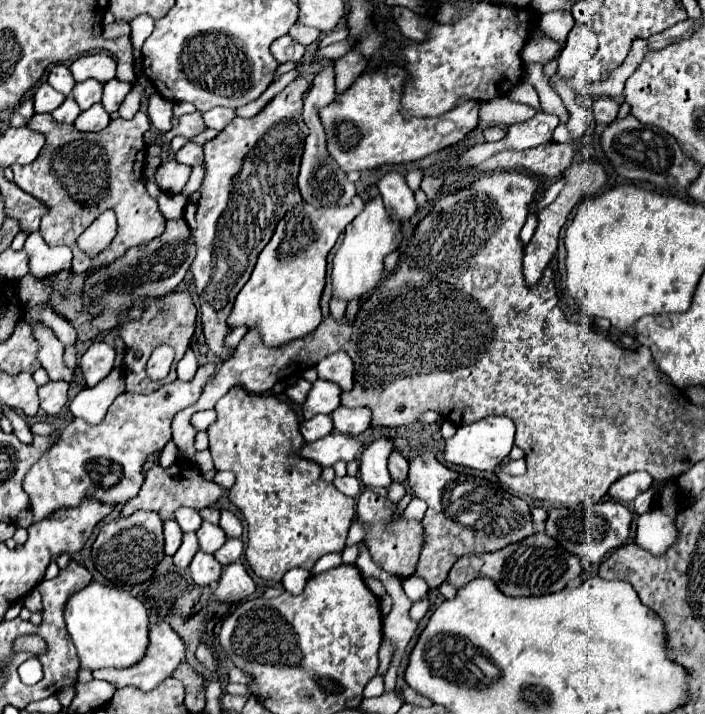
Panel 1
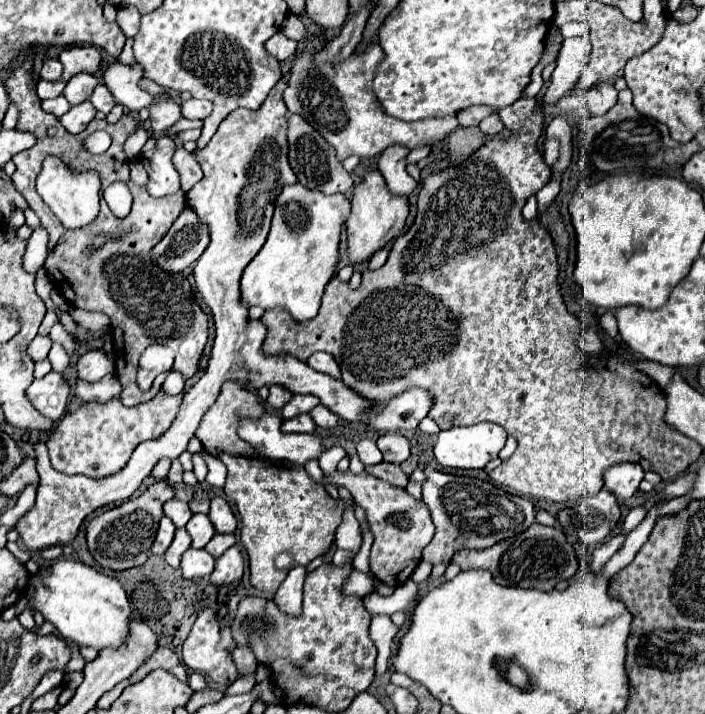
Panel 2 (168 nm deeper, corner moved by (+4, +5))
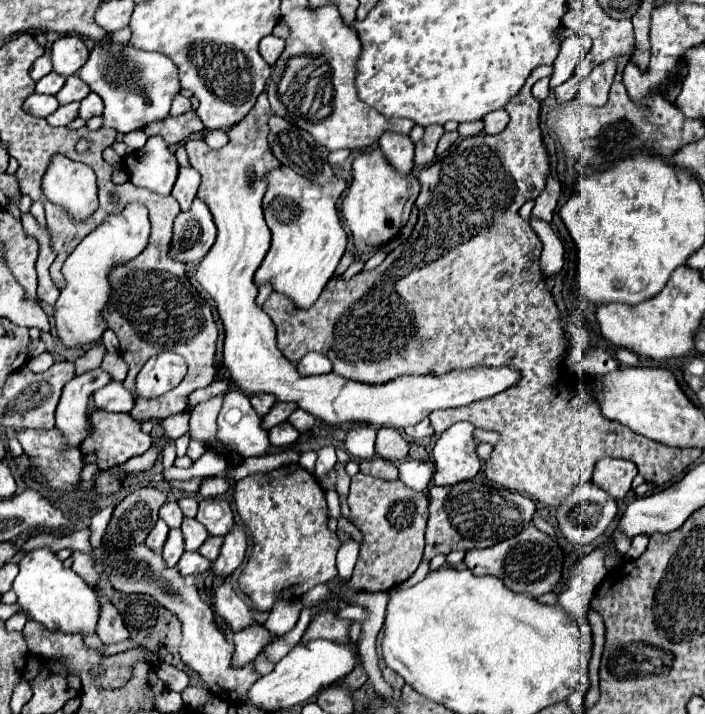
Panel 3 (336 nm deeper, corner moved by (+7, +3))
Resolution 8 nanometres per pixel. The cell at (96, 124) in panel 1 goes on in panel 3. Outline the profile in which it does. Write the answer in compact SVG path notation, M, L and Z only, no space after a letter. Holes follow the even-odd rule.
M80 103L60 105L54 113L50 113L50 115L46 117L46 121L48 121L50 125L54 125L54 127L64 127L64 125L68 125L70 121L74 121L74 119L78 117L78 107L80 107Z

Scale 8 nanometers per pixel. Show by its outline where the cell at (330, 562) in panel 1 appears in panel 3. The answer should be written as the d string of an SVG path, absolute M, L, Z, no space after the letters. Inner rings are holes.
M352 539L342 541L342 545L338 549L338 557L336 557L340 579L350 579L352 577L352 569L356 565L356 559L358 559L358 543L352 541Z

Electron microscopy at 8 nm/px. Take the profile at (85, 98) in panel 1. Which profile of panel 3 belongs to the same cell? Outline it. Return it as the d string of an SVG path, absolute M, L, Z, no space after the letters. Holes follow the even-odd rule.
M72 75L66 79L64 87L56 93L56 99L60 105L66 105L66 103L72 103L72 101L82 101L86 95L90 93L88 85L84 85L84 81L80 81L80 77Z

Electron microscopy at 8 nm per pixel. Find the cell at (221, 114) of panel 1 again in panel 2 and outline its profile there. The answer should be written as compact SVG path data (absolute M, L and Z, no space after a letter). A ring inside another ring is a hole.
M187 99L181 105L185 119L205 119L211 115L211 101L207 99Z

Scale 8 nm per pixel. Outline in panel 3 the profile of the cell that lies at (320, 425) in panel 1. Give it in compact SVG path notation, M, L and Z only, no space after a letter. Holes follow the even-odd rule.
M280 423L268 431L268 439L272 441L272 447L290 447L298 439L298 431L290 423Z

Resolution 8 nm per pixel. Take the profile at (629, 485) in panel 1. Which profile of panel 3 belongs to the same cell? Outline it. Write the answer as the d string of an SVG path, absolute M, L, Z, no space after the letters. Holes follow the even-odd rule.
M604 457L596 463L592 481L598 487L602 487L606 493L610 493L614 499L622 499L630 491L630 485L636 473L638 469L632 461Z

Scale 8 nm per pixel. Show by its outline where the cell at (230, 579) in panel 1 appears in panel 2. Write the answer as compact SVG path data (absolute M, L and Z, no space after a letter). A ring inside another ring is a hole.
M231 547L227 553L223 553L217 563L215 571L211 573L213 585L229 585L243 577L243 557L237 547Z

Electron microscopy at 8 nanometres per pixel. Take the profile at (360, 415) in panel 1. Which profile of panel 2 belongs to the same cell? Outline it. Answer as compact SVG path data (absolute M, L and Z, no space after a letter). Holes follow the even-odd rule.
M323 405L313 407L313 409L311 409L311 417L313 417L313 421L315 421L319 427L329 427L329 429L333 429L333 427L337 427L337 423L339 423L339 415L335 415L333 411L327 411L327 407L323 407Z

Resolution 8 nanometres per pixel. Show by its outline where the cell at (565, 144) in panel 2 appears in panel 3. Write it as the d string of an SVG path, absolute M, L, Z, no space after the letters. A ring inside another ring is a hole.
M548 177L546 189L540 193L540 197L536 199L536 205L532 209L532 217L546 221L546 223L552 223L552 211L556 207L558 197L560 197L560 185L554 177Z

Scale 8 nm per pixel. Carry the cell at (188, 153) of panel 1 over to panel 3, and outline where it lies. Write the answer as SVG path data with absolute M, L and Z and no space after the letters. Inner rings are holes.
M180 167L180 173L178 173L178 179L176 179L176 185L172 189L172 197L176 197L176 201L180 203L182 211L188 211L194 197L196 197L196 191L198 191L198 185L200 185L200 173L196 169L184 169Z

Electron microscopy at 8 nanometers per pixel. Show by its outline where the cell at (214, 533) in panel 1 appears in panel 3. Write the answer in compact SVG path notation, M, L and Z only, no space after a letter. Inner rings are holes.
M186 517L180 529L184 533L184 549L186 551L198 551L198 547L208 539L208 531L196 519Z

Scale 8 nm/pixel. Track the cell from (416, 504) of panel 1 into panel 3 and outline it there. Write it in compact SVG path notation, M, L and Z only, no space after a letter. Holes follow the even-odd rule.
M414 459L402 461L398 469L400 469L400 479L404 481L404 485L414 491L428 489L432 481L432 473L434 473L434 465L430 461L414 461Z

